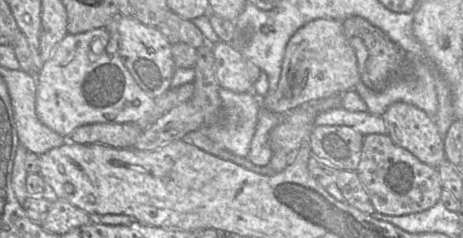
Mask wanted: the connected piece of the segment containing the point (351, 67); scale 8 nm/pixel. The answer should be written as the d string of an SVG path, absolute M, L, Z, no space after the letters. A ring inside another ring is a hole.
M315 19L300 27L289 39L277 89L263 97L262 107L273 113L289 113L314 101L352 90L361 82L357 57L337 19Z

